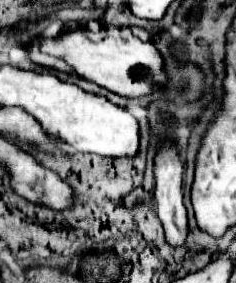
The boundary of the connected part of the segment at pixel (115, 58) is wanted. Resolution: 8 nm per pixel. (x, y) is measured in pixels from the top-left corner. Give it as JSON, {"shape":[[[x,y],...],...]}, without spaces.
{"shape":[[[82,26],[76,30],[62,30],[56,36],[42,38],[38,40],[38,46],[42,52],[70,64],[70,68],[78,76],[126,98],[146,96],[152,92],[154,84],[160,86],[166,82],[166,74],[162,68],[164,62],[160,52],[154,48],[152,42],[142,42],[140,38],[136,38],[130,32],[130,28],[106,26],[98,32],[92,32],[90,28]]]}

